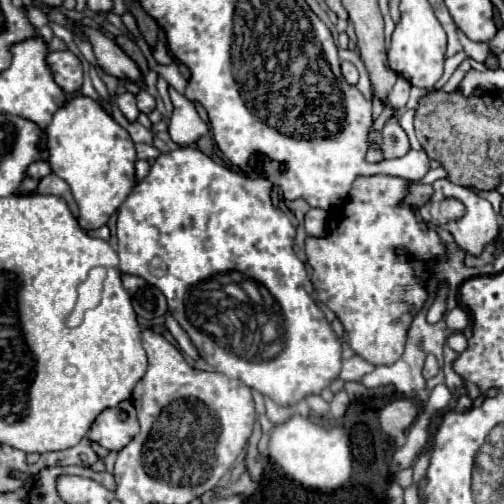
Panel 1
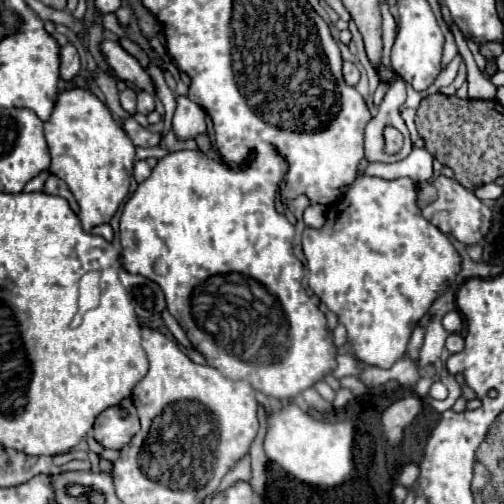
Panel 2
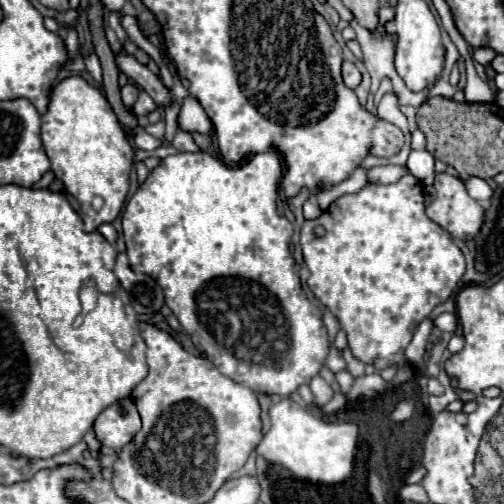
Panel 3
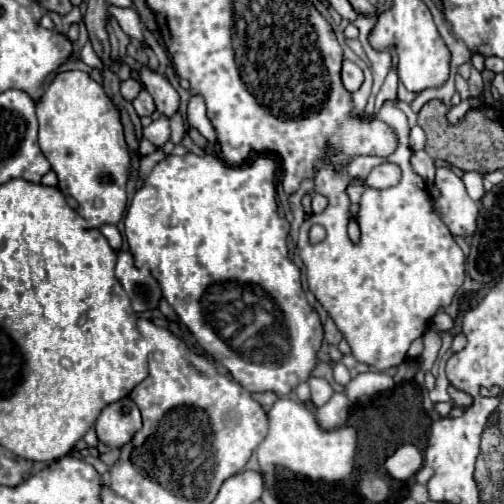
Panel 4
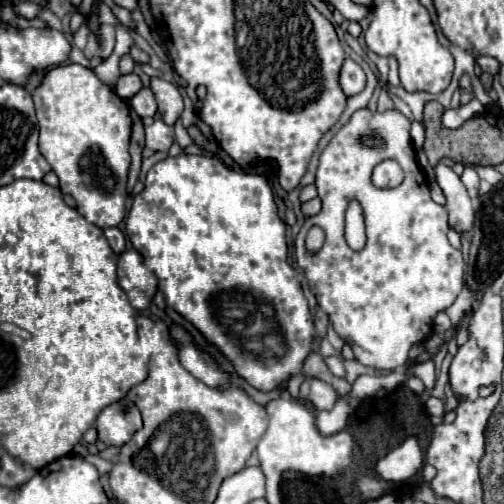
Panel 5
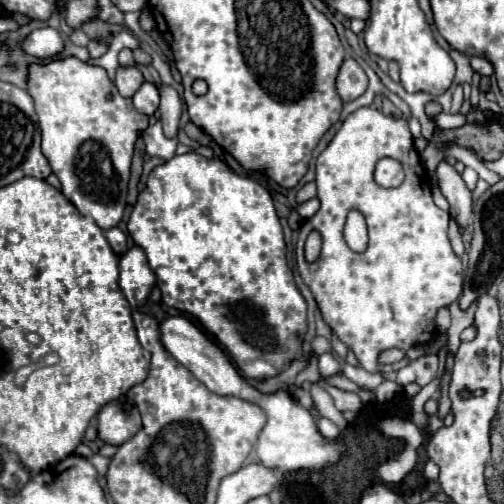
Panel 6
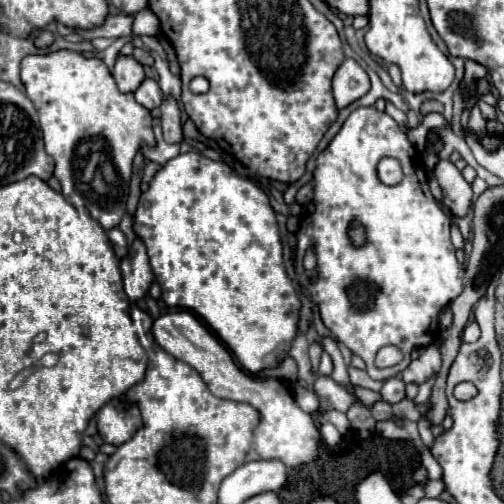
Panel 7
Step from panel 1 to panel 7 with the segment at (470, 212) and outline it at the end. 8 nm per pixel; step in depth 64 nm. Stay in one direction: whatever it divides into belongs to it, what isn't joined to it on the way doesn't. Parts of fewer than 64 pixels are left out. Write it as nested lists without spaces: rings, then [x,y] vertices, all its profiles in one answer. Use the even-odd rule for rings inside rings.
[[[440,160],[434,168],[434,176],[438,178],[444,204],[452,210],[456,218],[466,216],[472,204],[472,188],[462,178],[458,168],[450,160]]]

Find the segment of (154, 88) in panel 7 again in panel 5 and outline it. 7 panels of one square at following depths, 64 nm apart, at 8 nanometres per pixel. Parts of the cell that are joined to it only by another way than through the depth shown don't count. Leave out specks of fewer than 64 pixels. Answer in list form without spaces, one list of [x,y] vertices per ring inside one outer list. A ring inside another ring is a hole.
[[[142,88],[134,98],[132,98],[132,106],[136,110],[136,114],[140,118],[146,116],[154,116],[156,114],[156,100],[154,100],[154,92],[150,88]]]

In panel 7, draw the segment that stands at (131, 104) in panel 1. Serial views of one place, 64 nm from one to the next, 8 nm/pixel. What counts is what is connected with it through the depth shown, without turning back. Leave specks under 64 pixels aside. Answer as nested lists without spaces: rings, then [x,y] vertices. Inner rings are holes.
[[[118,56],[118,62],[112,70],[112,76],[114,76],[120,92],[134,92],[142,84],[142,80],[146,78],[142,66],[132,56],[128,56],[128,58]]]

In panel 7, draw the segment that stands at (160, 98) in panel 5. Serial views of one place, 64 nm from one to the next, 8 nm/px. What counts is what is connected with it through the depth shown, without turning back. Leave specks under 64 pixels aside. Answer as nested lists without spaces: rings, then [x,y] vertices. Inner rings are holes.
[[[168,96],[164,98],[162,106],[162,116],[160,116],[160,122],[162,122],[162,132],[164,132],[164,140],[170,142],[170,144],[176,144],[176,142],[182,142],[182,124],[180,124],[180,108],[178,108],[178,102]]]

